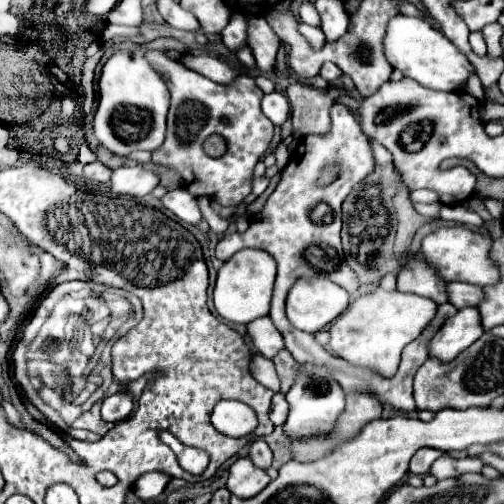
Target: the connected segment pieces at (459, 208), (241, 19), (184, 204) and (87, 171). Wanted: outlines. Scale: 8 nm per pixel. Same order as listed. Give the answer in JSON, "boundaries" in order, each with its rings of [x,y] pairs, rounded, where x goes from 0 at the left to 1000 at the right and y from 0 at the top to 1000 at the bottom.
{"boundaries":[[[[879,405],[873,417],[873,433],[944,452],[958,442],[958,435],[948,425],[929,419],[915,405],[903,409]]],[[[460,26],[450,52],[440,62],[440,81],[458,101],[472,101],[488,89],[488,34],[480,26]]],[[[353,375],[353,379],[337,379],[329,383],[329,391],[321,395],[325,407],[349,423],[349,431],[365,442],[381,442],[381,446],[393,446],[401,438],[401,427],[397,427],[397,415],[393,415],[393,403],[389,403],[389,391],[381,391],[373,379],[365,375]]],[[[198,319],[167,327],[167,351],[179,359],[210,363],[210,359],[218,359],[218,347],[222,347],[222,339],[214,331],[206,331]]]]}

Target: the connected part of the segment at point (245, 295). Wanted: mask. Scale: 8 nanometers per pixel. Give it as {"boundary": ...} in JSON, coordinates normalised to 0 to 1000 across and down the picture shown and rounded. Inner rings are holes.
{"boundary":[[[520,494],[472,498],[433,538],[425,569],[425,609],[433,625],[456,641],[480,641],[480,645],[492,645],[496,637],[532,625],[544,554],[548,554],[548,518],[536,502]]]}

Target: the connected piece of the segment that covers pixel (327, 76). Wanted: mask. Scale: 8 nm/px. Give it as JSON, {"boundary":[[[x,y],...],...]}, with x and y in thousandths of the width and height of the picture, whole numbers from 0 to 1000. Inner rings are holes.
{"boundary":[[[643,125],[639,129],[639,137],[635,137],[635,153],[643,157],[643,161],[651,161],[651,165],[659,165],[663,157],[675,157],[683,145],[663,129],[663,125]]]}

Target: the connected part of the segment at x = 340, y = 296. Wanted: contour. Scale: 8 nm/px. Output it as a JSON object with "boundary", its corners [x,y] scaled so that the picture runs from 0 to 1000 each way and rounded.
{"boundary":[[[615,550],[615,554],[591,554],[571,577],[567,625],[587,653],[599,653],[607,661],[631,661],[647,645],[655,645],[690,605],[694,605],[694,585],[687,573],[679,573],[667,562],[655,562],[655,554],[643,550]]]}

